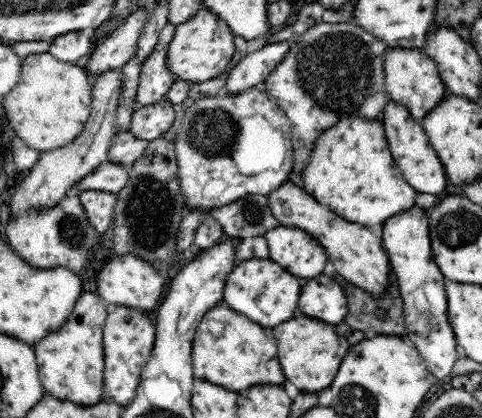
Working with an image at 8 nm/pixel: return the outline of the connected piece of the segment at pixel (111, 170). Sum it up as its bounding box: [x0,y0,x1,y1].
[73,161,129,195]

